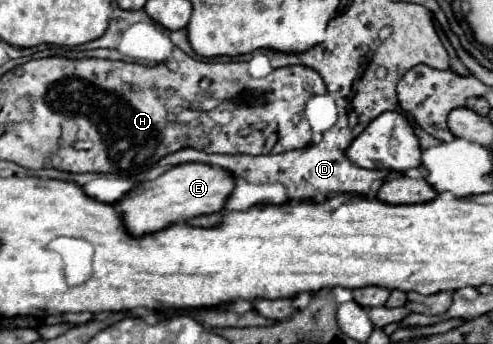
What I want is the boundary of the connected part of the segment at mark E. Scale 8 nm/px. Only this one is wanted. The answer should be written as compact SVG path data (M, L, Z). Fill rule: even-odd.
M191 162L191 164L173 166L151 182L137 184L131 192L125 194L125 200L121 200L117 208L123 214L129 234L143 236L167 228L171 224L189 220L193 216L221 212L233 190L235 190L235 176L231 172L219 166Z

